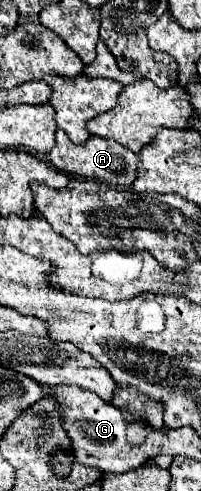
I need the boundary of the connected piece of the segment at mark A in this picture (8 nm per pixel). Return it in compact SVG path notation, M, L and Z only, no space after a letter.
M56 131L56 147L48 153L50 163L62 171L62 173L70 173L70 175L78 175L78 177L86 177L92 179L96 183L106 183L106 185L116 185L122 189L132 187L134 179L136 179L136 169L138 169L138 155L132 153L130 149L122 147L120 143L116 143L114 139L104 139L104 137L90 137L84 145L72 145L68 135L64 131Z

